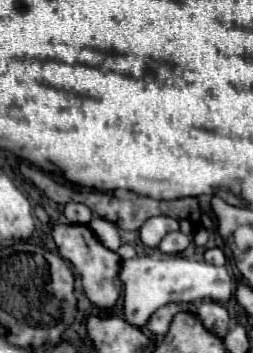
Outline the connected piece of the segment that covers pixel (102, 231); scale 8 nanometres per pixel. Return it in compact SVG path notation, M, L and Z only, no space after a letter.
M96 217L96 219L92 219L92 221L88 223L88 227L96 233L98 241L100 241L104 247L108 247L110 251L118 251L118 247L120 247L120 233L118 233L118 227L116 227L114 223Z

